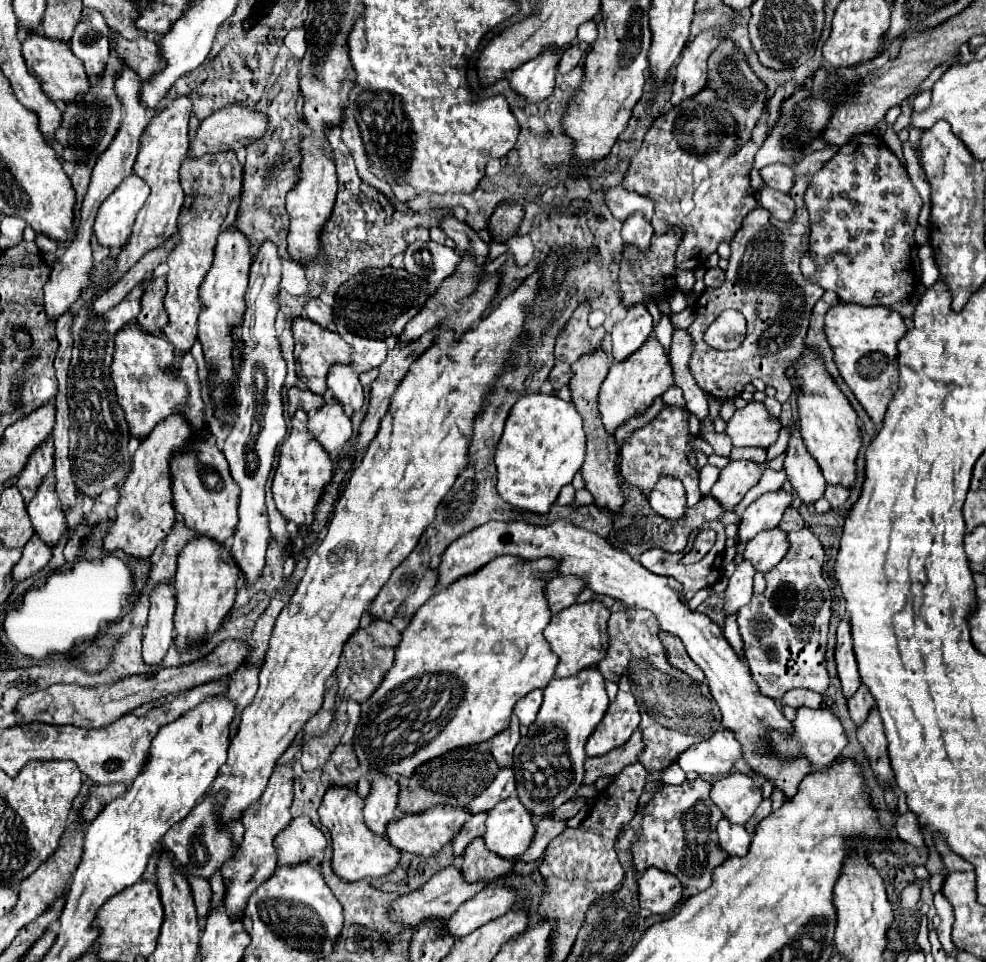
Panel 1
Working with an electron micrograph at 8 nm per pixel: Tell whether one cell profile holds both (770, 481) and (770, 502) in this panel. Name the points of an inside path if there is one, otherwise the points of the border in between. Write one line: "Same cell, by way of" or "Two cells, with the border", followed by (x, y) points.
Two cells, with the border (741, 517), (744, 514), (745, 508), (752, 501), (758, 499), (760, 495), (782, 489)

